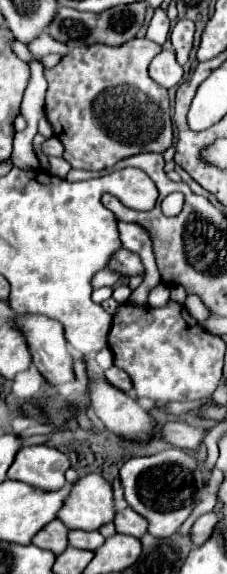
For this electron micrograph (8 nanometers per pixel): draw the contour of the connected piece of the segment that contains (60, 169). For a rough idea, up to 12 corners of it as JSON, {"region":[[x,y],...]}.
{"region":[[48,156],[54,176],[65,178],[70,164],[63,157]]}

